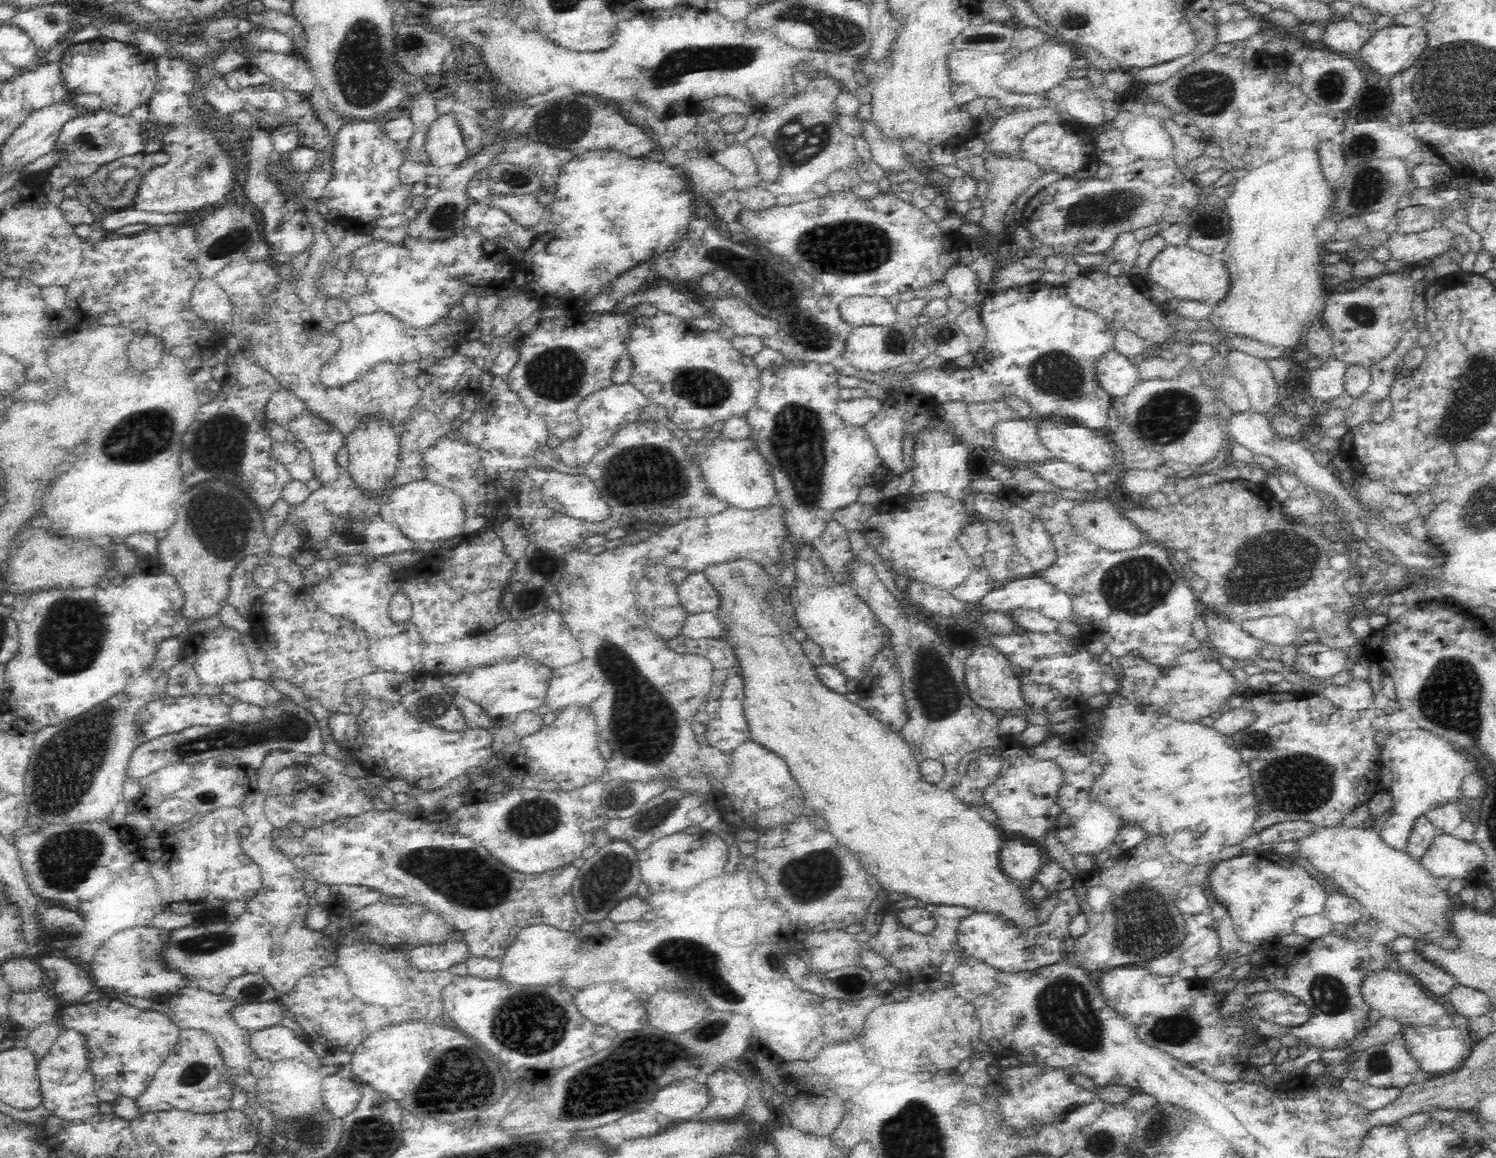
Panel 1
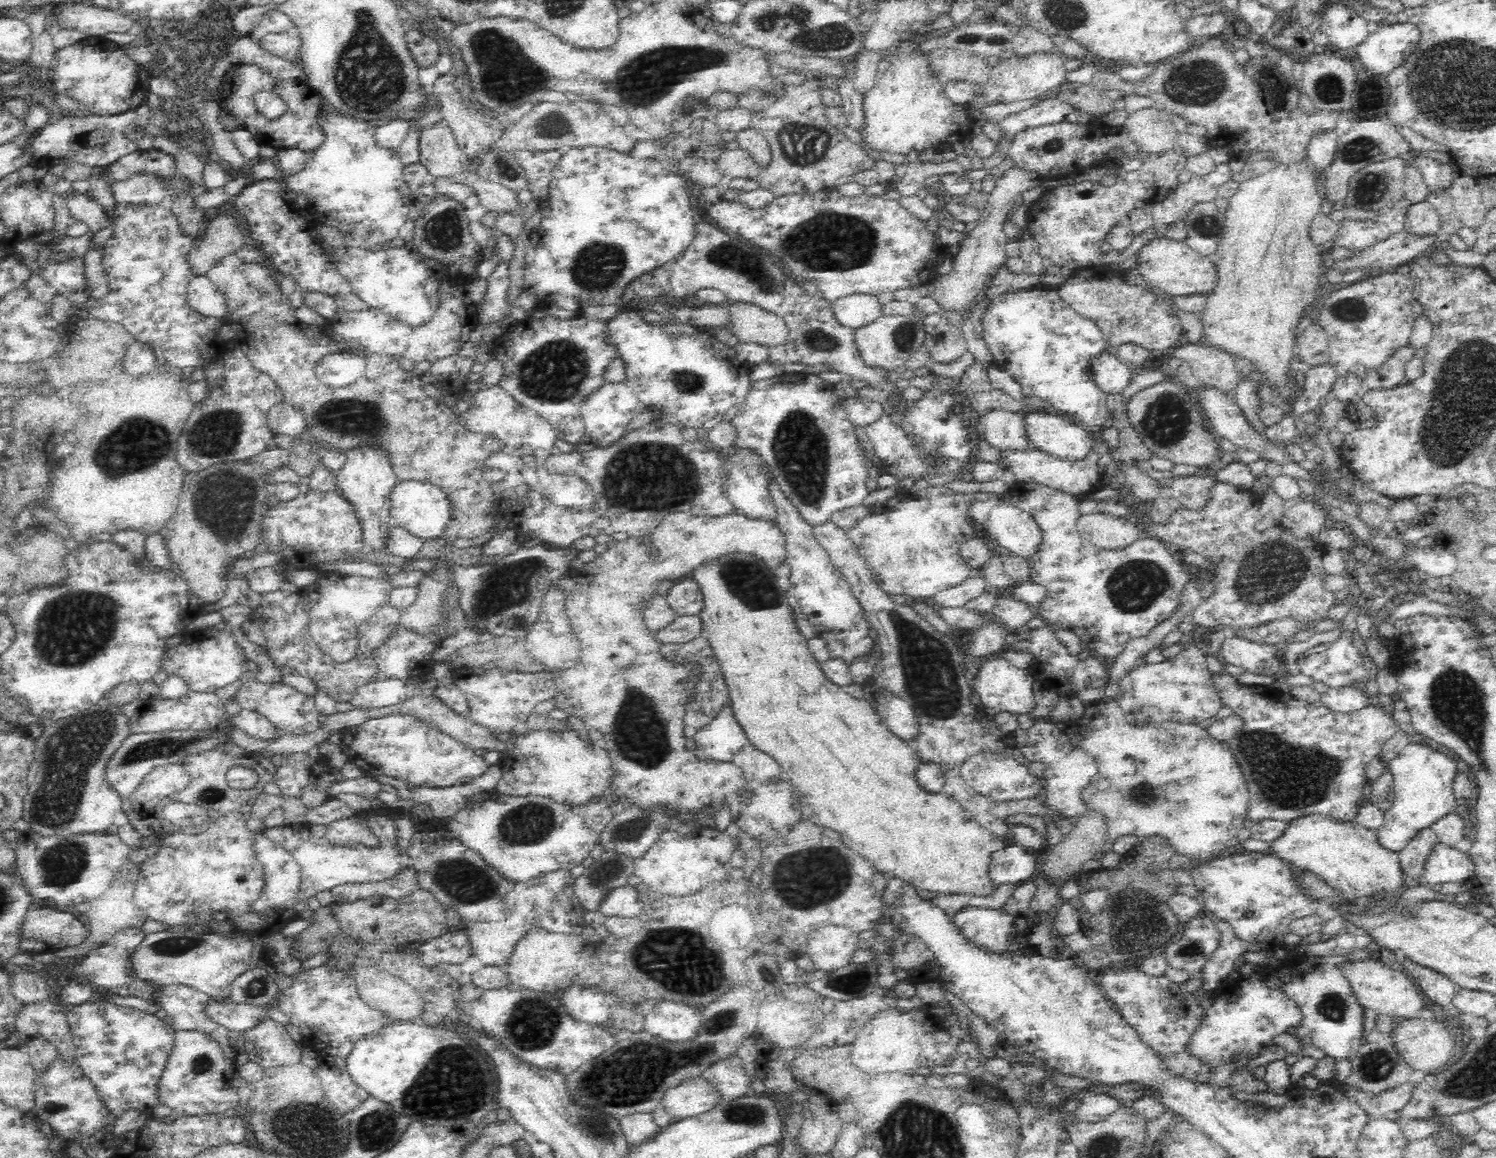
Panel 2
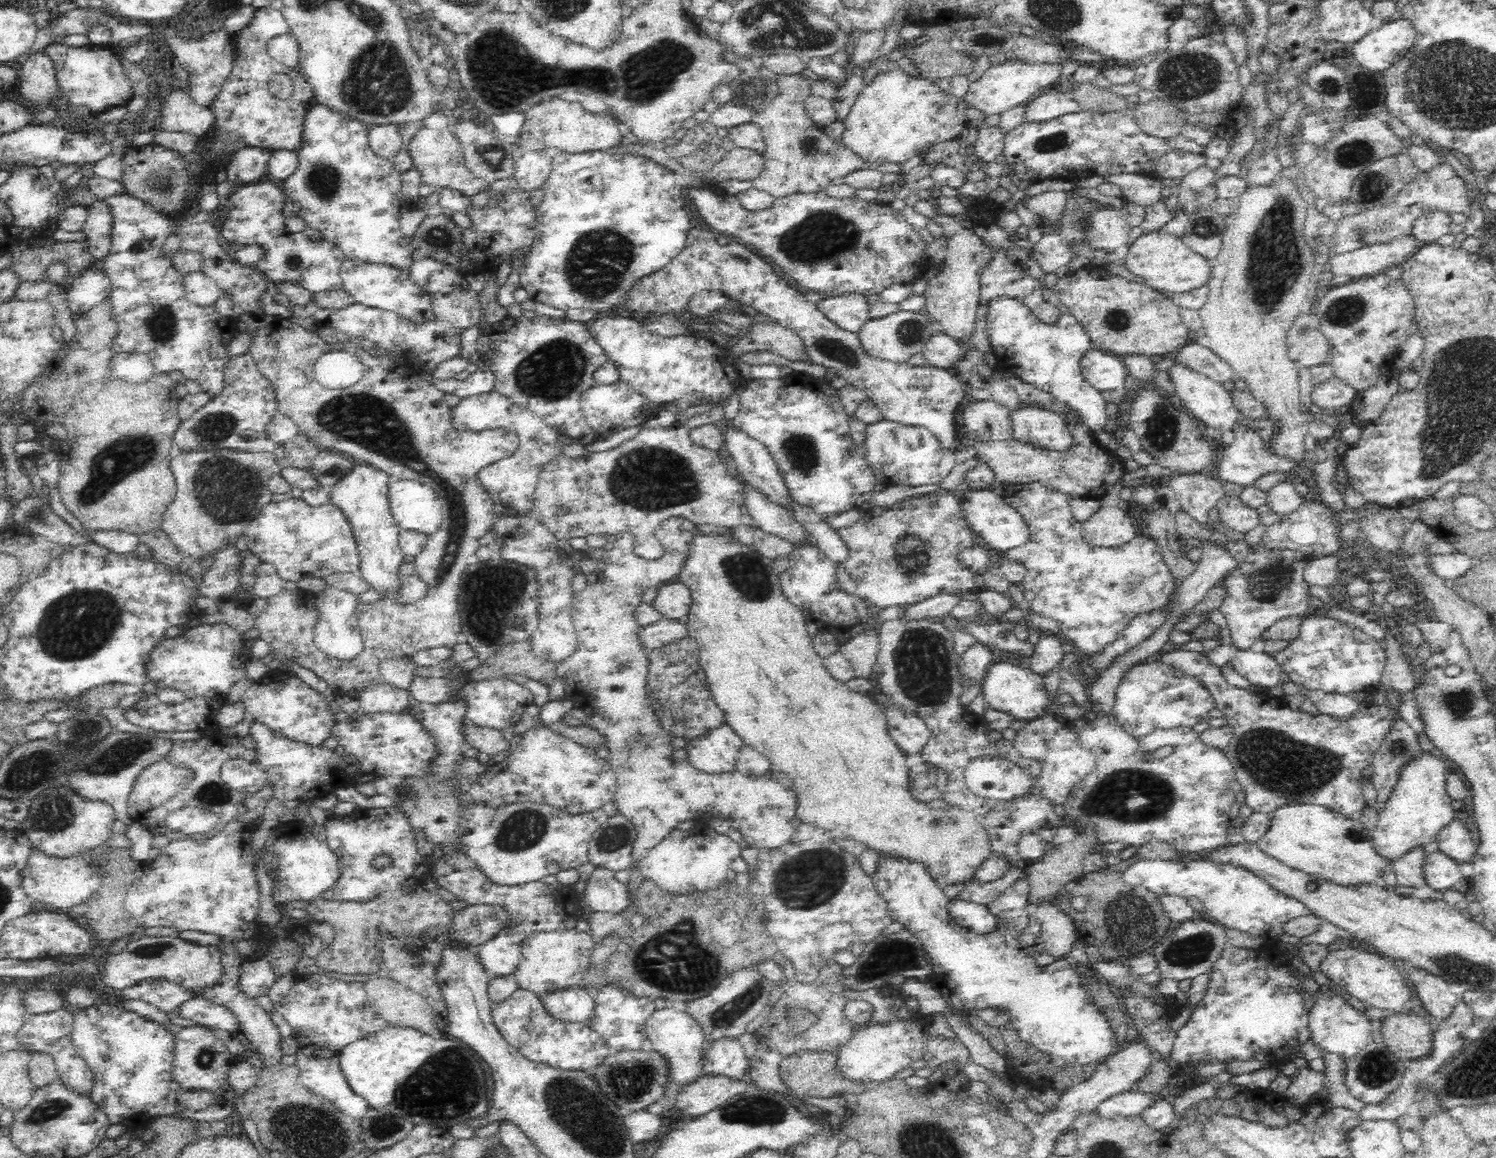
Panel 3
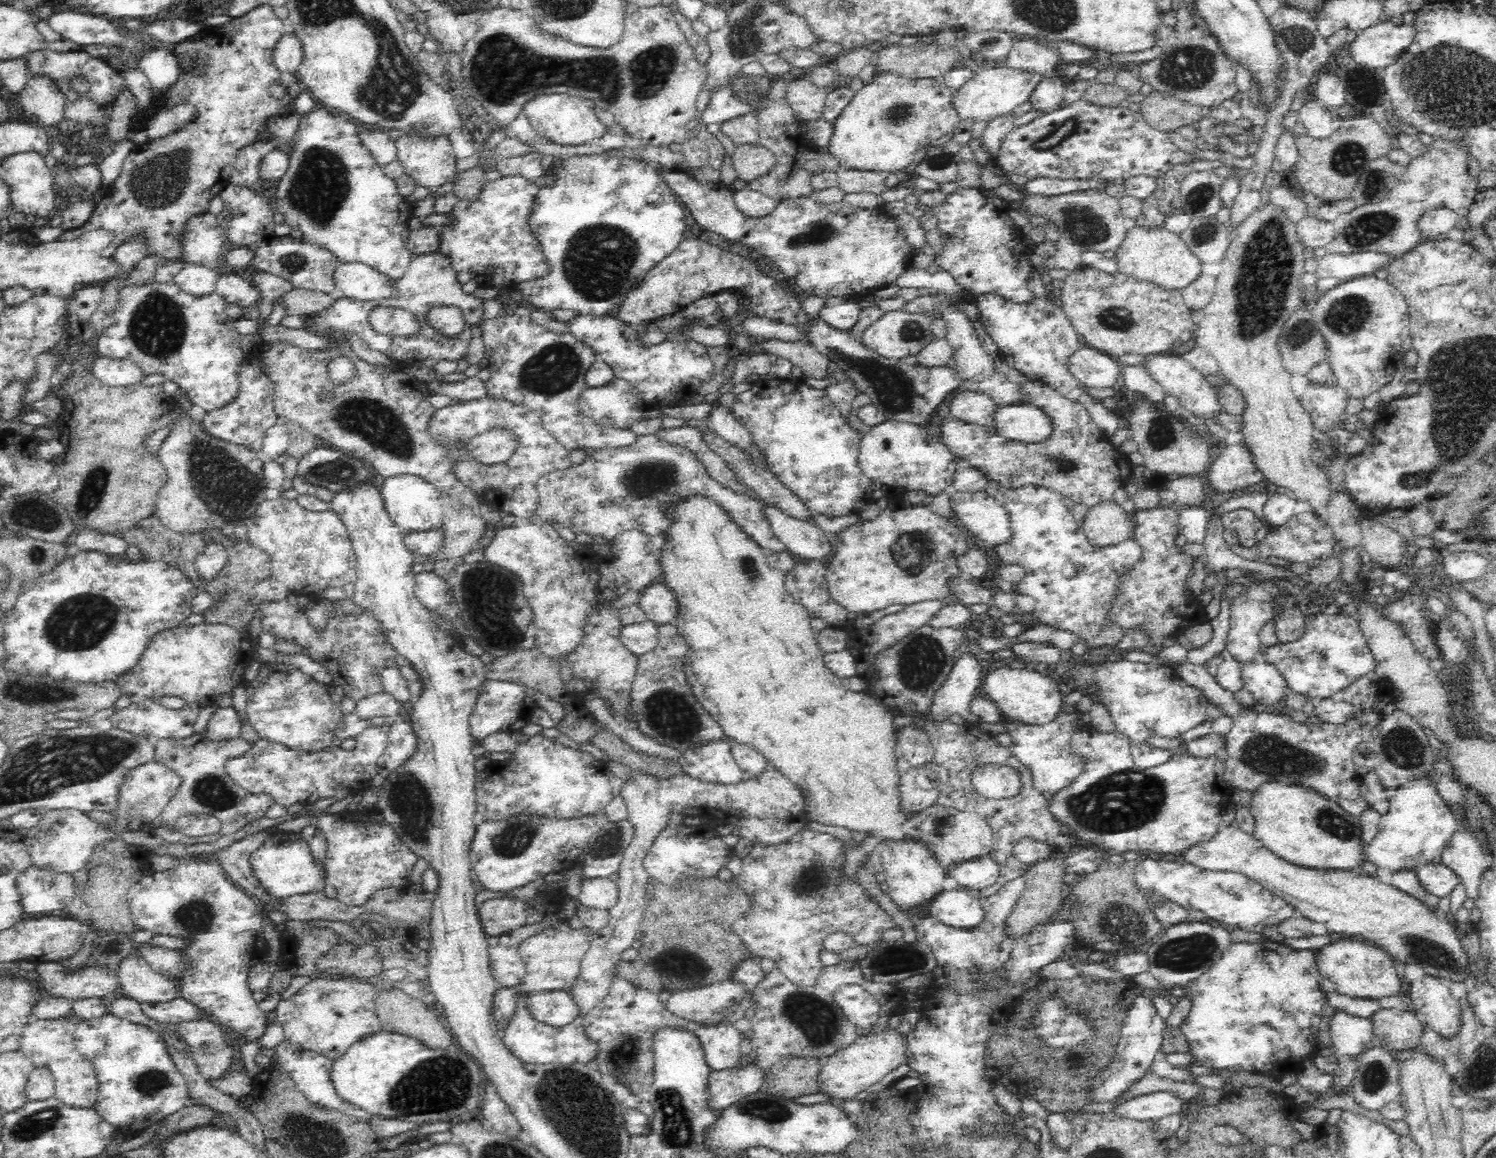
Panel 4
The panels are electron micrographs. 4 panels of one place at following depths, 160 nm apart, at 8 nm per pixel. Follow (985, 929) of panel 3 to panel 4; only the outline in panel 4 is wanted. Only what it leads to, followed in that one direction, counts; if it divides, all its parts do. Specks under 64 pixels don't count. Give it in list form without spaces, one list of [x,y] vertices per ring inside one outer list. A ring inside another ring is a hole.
[[[962,889],[945,890],[929,910],[931,916],[940,919],[942,923],[961,929],[976,928],[984,920],[982,900]]]

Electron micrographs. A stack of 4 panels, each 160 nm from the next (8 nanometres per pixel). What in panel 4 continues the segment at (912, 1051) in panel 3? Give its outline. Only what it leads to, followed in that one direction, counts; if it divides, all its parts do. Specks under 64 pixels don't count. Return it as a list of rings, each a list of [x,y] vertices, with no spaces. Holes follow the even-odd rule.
[[[886,1028],[882,1032],[860,1035],[850,1046],[840,1049],[828,1057],[828,1062],[820,1070],[820,1092],[838,1099],[850,1098],[880,1082],[886,1074],[896,1070],[902,1064],[908,1065],[907,1036],[900,1034],[897,1028]]]

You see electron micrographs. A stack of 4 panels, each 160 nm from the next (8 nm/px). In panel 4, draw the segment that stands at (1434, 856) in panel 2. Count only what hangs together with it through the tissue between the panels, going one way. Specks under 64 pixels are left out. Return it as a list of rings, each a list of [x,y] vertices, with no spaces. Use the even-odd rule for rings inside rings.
[[[1441,861],[1420,864],[1417,874],[1422,887],[1439,898],[1449,896],[1456,885],[1461,884],[1460,876]]]

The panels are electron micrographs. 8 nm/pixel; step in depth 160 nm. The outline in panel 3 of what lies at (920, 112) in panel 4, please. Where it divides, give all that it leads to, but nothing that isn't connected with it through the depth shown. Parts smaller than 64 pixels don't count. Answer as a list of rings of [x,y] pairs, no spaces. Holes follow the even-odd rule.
[[[902,69],[879,72],[872,83],[864,87],[844,118],[841,139],[844,145],[871,164],[904,164],[914,155],[960,136],[965,128],[964,110],[967,107],[963,99],[944,92],[935,80],[914,77]]]

